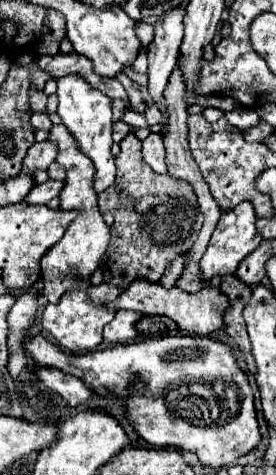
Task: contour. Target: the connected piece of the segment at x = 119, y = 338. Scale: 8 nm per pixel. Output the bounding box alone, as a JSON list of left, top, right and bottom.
[103,310,141,344]

